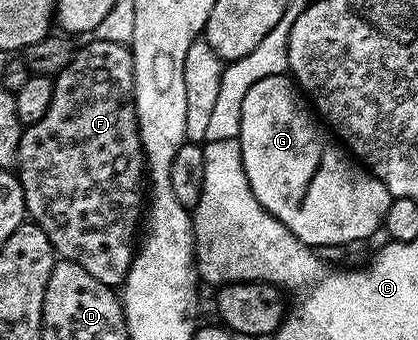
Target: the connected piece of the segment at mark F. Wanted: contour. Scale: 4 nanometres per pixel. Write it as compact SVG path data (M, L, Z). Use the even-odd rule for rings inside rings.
M97 37L86 42L90 41L91 43L86 43L83 47L81 44L75 50L69 65L61 73L53 76L54 92L52 93L52 105L48 105L48 113L44 113L44 117L40 117L40 121L29 124L20 137L16 174L24 189L27 216L37 223L40 229L44 229L44 233L48 233L48 241L52 241L55 256L88 269L88 273L92 273L92 277L96 277L96 281L118 289L125 284L126 275L130 272L130 266L136 254L136 236L139 234L140 220L144 215L144 180L147 178L146 154L142 151L136 105L134 104L134 55L125 43L113 43Z

